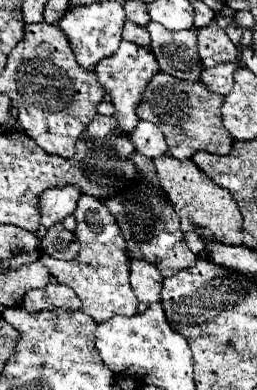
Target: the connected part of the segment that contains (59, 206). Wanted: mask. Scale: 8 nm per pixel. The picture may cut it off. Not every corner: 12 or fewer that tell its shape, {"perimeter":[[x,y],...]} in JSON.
{"perimeter":[[58,186],[38,200],[40,226],[50,228],[76,210],[78,186]]}

